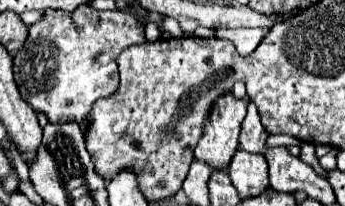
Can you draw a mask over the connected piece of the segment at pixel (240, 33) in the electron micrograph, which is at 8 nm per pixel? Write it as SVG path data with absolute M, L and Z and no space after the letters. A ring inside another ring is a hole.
M219 28L216 30L215 35L218 38L231 39L235 43L235 47L237 47L237 53L241 53L243 57L247 57L263 41L263 37L267 35L267 31L261 28Z

